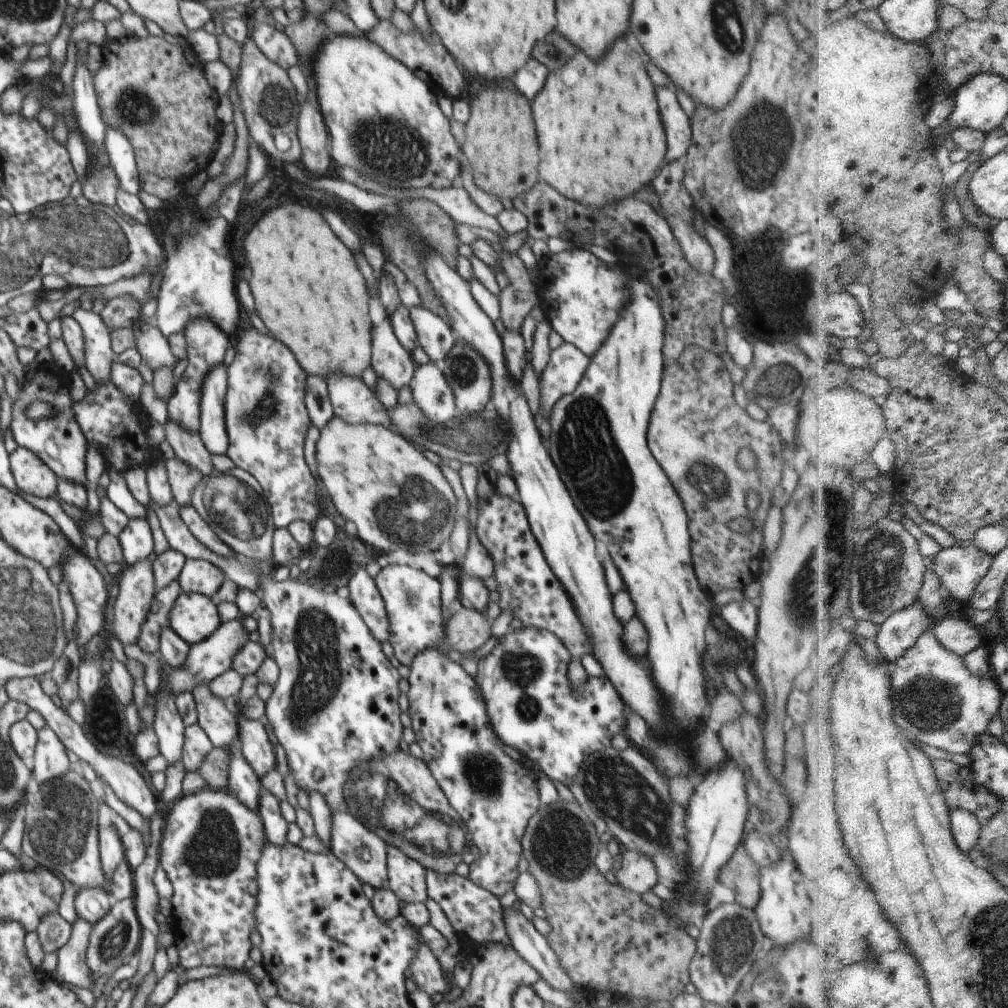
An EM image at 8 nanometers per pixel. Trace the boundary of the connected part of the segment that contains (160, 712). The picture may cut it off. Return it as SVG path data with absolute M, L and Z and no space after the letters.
M162 694L152 728L158 737L159 755L164 756L169 765L178 762L183 752L186 727L176 708L174 694Z

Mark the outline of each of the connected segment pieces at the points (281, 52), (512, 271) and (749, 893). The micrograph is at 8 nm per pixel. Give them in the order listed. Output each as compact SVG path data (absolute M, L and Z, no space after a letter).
M265 21L255 22L252 40L268 60L278 64L281 68L288 69L298 65L298 54L290 38L285 32L276 30Z
M504 252L501 266L509 284L497 296L500 319L508 330L519 332L524 320L539 302L537 284L532 282L531 273L517 252Z
M742 843L736 848L730 860L722 866L718 880L734 892L736 903L755 909L760 901L760 867L746 854Z

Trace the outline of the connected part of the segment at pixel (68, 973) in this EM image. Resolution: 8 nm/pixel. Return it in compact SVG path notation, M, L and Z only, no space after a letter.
M86 920L74 922L70 939L56 953L58 965L51 977L57 982L92 990L96 978L92 978L85 956L92 928Z

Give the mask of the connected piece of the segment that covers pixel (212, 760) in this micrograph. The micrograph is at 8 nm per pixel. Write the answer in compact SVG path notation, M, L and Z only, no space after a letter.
M215 747L204 760L199 774L206 780L209 789L225 791L228 787L228 770L230 764L228 747Z

